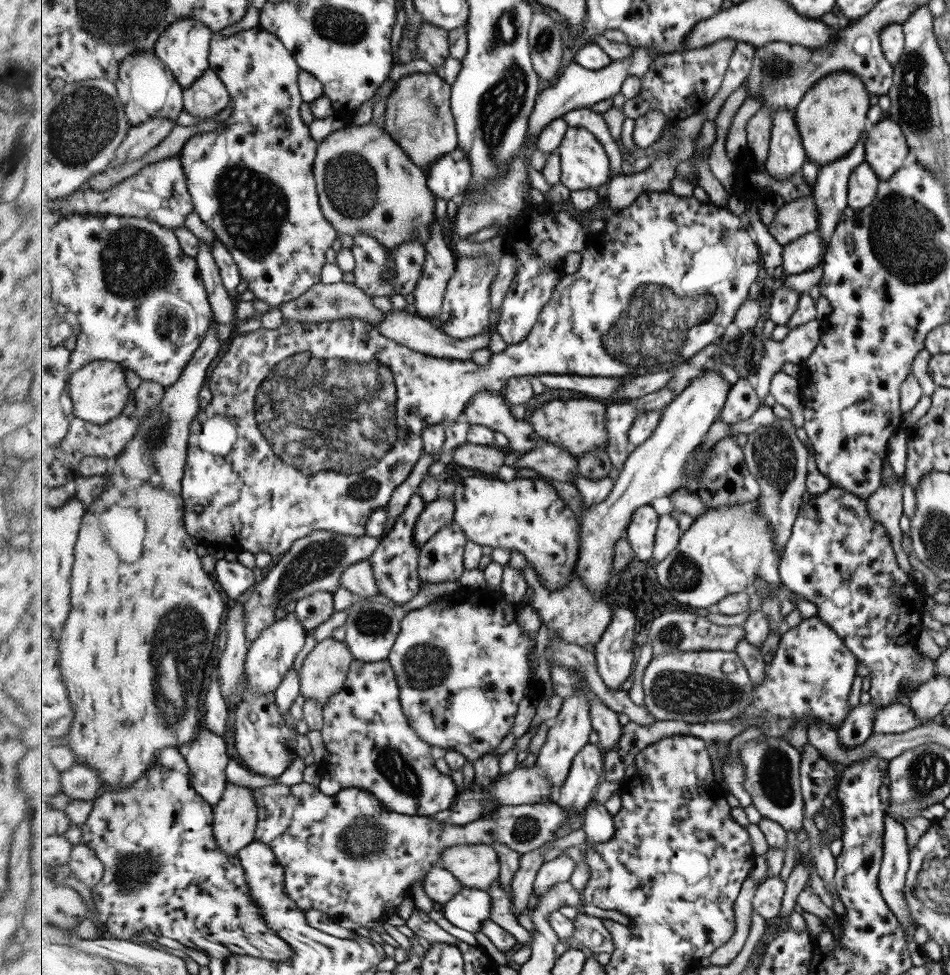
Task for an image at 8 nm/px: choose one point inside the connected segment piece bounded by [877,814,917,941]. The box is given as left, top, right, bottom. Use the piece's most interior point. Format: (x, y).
(894, 862)

